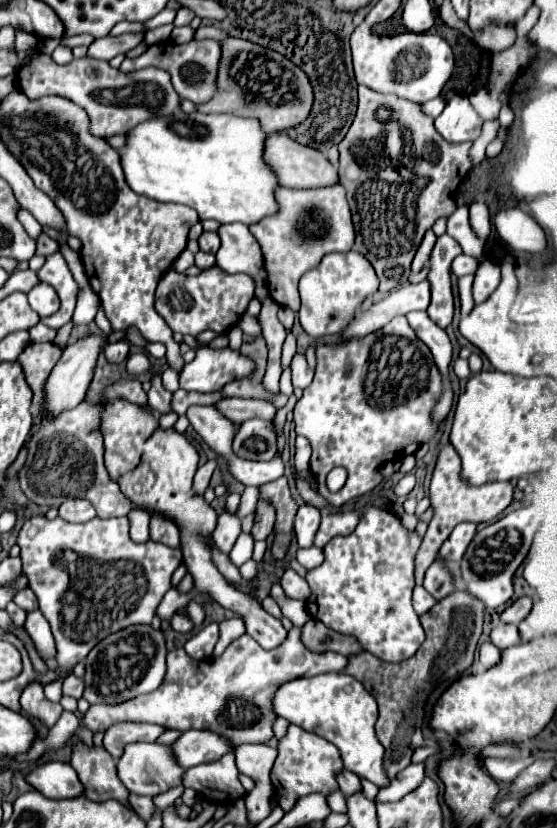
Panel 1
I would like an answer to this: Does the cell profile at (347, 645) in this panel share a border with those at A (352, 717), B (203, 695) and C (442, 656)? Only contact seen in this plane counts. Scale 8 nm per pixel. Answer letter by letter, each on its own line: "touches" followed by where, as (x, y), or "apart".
A: apart
B: touches (318, 652)
C: touches (356, 654)

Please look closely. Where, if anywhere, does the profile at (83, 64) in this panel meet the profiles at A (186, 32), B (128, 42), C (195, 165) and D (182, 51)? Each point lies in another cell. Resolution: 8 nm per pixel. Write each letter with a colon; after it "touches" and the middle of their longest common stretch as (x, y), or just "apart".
A: apart
B: touches (97, 58)
C: touches (152, 118)
D: touches (159, 68)

